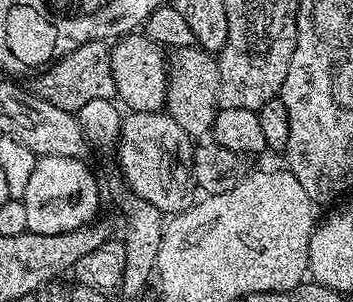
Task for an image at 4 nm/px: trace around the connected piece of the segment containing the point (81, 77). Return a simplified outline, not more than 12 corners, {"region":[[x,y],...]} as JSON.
{"region":[[103,39],[43,68],[33,95],[73,113],[115,100]]}

